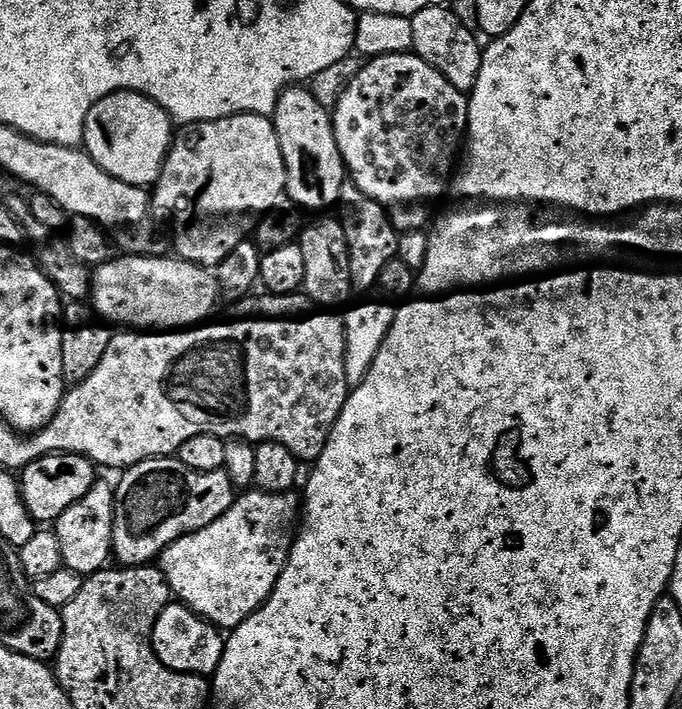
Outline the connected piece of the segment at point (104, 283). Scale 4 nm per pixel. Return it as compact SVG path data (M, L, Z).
M120 254L92 272L90 304L95 315L124 330L183 330L199 326L213 315L219 300L222 300L220 283L209 269L172 254L165 257Z

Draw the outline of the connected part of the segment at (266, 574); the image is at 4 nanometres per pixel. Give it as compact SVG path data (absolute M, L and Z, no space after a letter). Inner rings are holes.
M248 490L237 495L236 501L210 526L194 534L178 538L158 557L158 567L164 573L173 597L203 620L210 621L221 630L236 628L250 614L258 611L268 601L280 577L280 571L288 565L292 543L298 535L298 525L302 519L302 500L295 491L283 492L275 496L269 492Z

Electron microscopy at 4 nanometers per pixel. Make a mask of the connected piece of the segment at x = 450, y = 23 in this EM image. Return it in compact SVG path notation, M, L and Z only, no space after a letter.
M451 7L427 8L411 17L413 24L413 49L421 56L450 86L454 86L465 94L471 94L478 82L478 74L482 70L482 44L476 41L477 33L473 29L462 26L452 13Z

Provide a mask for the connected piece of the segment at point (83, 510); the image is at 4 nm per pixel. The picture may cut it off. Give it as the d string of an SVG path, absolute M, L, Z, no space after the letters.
M97 482L90 491L70 510L66 510L54 522L54 531L58 538L58 546L62 550L62 562L64 567L76 576L85 578L94 575L109 567L112 555L112 527L114 526L114 506L116 494L110 483Z

